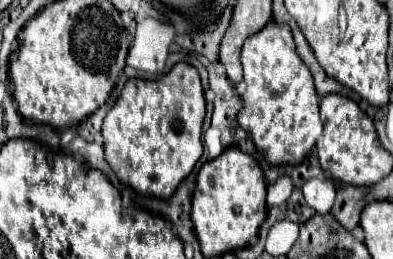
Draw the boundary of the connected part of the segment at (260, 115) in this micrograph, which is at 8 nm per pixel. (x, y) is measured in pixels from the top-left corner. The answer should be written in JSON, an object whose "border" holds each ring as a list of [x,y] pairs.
{"border":[[[269,22],[265,30],[259,30],[257,34],[245,40],[245,46],[241,50],[241,62],[245,70],[245,80],[243,80],[245,88],[241,90],[243,110],[237,116],[239,126],[249,134],[249,138],[253,140],[253,144],[269,164],[291,164],[291,166],[301,164],[311,154],[317,138],[321,136],[323,124],[319,120],[319,106],[317,106],[319,96],[315,92],[313,76],[295,50],[291,28],[287,24]]]}

